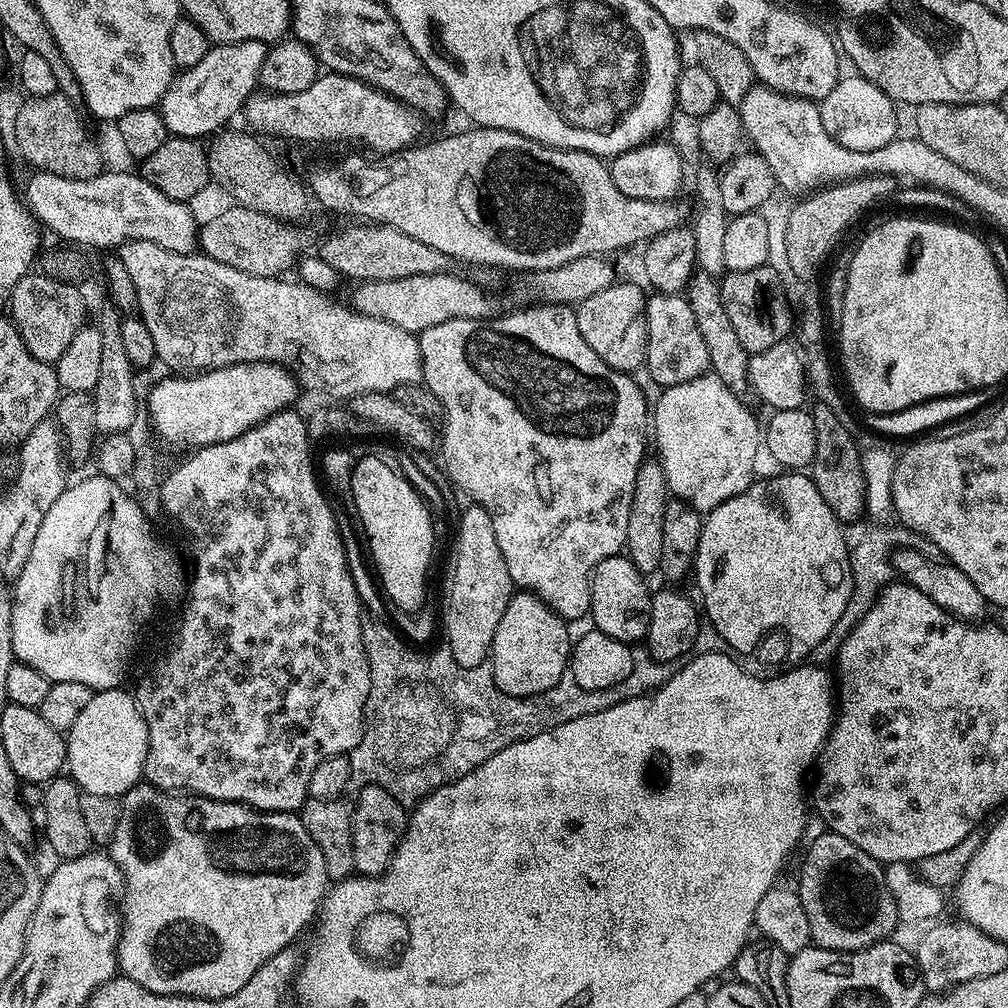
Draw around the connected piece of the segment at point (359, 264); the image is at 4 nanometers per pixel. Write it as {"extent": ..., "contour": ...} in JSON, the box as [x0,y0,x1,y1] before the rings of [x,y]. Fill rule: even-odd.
{"extent":[318,222,450,282],"contour":[[[356,222],[353,228],[344,228],[321,242],[318,255],[341,277],[352,279],[352,282],[375,282],[377,280],[393,280],[394,278],[410,278],[418,274],[434,274],[443,272],[450,261],[446,254],[434,250],[434,246],[426,246],[426,242],[418,242],[418,238],[410,238],[410,234],[402,234],[397,228],[373,226],[368,222]]]}

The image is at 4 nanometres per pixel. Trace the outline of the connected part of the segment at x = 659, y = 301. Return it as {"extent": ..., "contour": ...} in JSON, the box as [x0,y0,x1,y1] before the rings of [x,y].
{"extent":[646,292,709,389],"contour":[[[656,292],[646,299],[646,372],[661,389],[705,375],[709,371],[706,342],[694,322],[694,310],[690,310],[683,295],[670,292]]]}

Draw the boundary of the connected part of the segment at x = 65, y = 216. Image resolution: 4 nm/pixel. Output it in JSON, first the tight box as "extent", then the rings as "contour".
{"extent":[22,170,198,256],"contour":[[[39,170],[31,173],[33,176],[29,178],[28,185],[22,188],[22,196],[26,201],[28,208],[31,210],[33,216],[40,221],[41,225],[45,229],[48,228],[56,236],[61,236],[61,241],[71,242],[76,246],[87,246],[89,244],[92,248],[112,248],[115,249],[117,246],[124,244],[128,240],[149,240],[154,242],[158,246],[162,246],[166,250],[171,252],[177,252],[178,254],[186,254],[187,256],[193,255],[198,248],[198,220],[192,217],[192,212],[187,203],[182,200],[171,200],[166,198],[166,194],[162,194],[162,190],[158,190],[154,186],[150,186],[150,182],[146,182],[138,175],[135,171],[132,172],[108,172],[108,170],[101,171],[99,176],[90,178],[89,180],[71,180],[70,178],[62,178],[58,174],[50,174],[49,172],[42,172]]]}

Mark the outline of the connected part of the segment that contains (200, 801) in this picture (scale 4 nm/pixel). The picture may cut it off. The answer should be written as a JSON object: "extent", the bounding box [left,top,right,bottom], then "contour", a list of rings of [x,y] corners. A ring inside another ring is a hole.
{"extent":[110,782,330,1000],"contour":[[[141,782],[125,792],[122,797],[122,811],[118,826],[110,841],[112,861],[124,875],[124,892],[128,901],[122,904],[122,927],[120,941],[116,946],[116,962],[119,971],[129,976],[138,986],[163,996],[201,996],[211,1000],[221,1000],[234,990],[242,990],[254,970],[261,968],[267,960],[274,958],[284,948],[293,943],[292,939],[317,919],[320,905],[330,887],[326,874],[326,862],[322,862],[322,850],[314,846],[314,838],[306,834],[299,815],[290,812],[260,812],[249,804],[235,804],[225,800],[211,800],[209,796],[193,796],[163,792],[153,784]]]}

